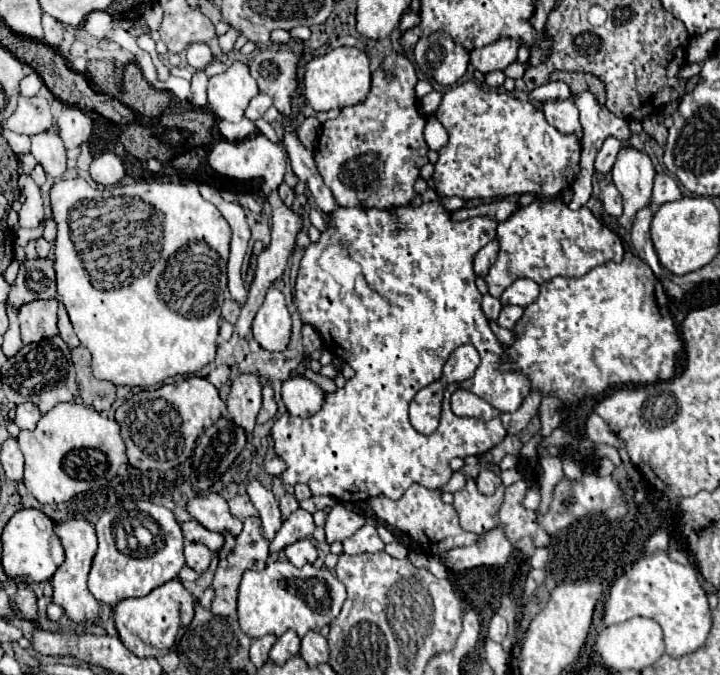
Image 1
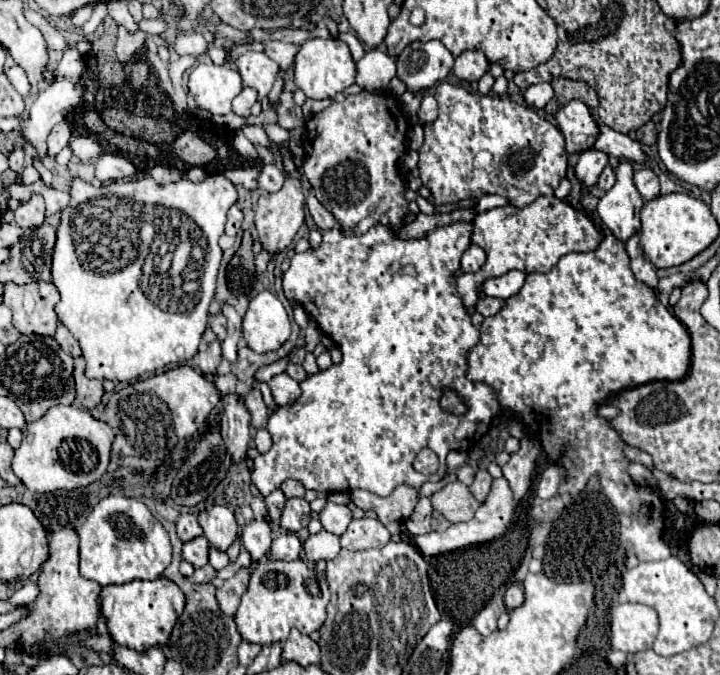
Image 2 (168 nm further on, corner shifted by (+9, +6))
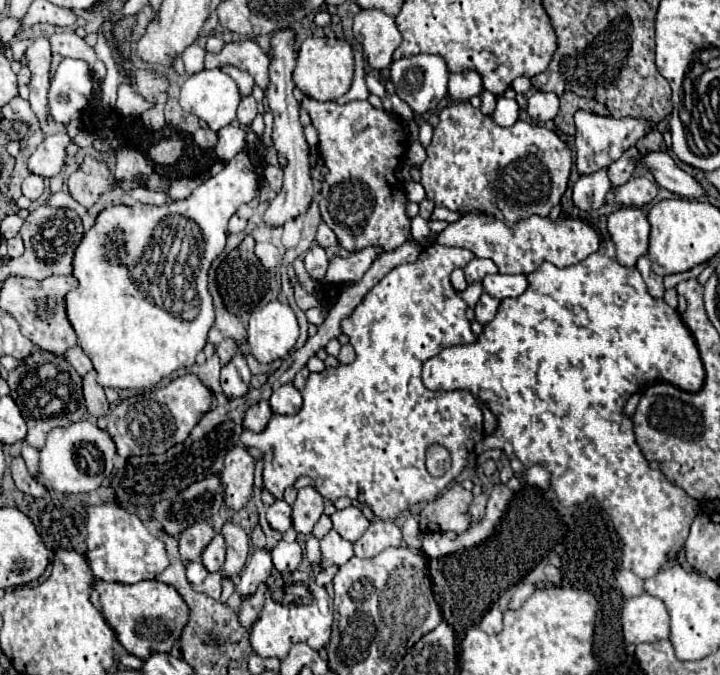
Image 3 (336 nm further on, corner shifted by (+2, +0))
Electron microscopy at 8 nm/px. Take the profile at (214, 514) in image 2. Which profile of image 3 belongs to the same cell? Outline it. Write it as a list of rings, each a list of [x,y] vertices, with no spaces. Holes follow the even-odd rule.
[[[227,522],[221,534],[227,538],[227,560],[221,566],[221,574],[225,578],[237,578],[249,556],[249,538],[243,528],[233,522]]]

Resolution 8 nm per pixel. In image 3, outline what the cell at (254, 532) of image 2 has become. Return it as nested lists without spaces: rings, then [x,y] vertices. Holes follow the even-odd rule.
[[[255,550],[243,574],[235,582],[235,592],[239,594],[239,598],[251,596],[257,590],[257,586],[269,578],[271,568],[273,568],[273,562],[271,562],[269,550]]]

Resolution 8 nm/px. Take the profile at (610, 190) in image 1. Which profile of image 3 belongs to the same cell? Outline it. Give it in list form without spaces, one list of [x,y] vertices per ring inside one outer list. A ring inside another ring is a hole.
[[[635,146],[627,148],[627,150],[623,152],[623,156],[621,156],[619,160],[611,162],[609,168],[607,168],[611,184],[613,184],[613,186],[621,186],[623,182],[627,182],[627,180],[633,176],[637,162],[639,162],[639,152],[637,152],[637,148],[635,148]]]

